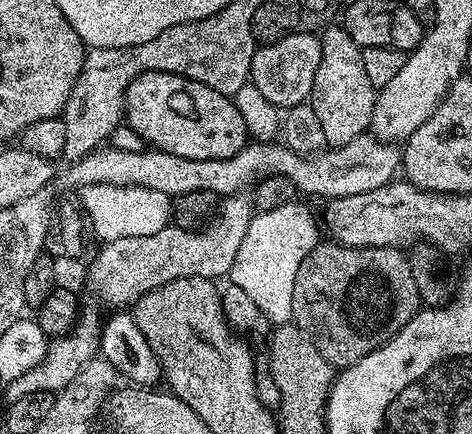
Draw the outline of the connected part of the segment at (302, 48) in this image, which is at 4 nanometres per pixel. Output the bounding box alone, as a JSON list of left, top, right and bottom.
[250,33,322,111]

